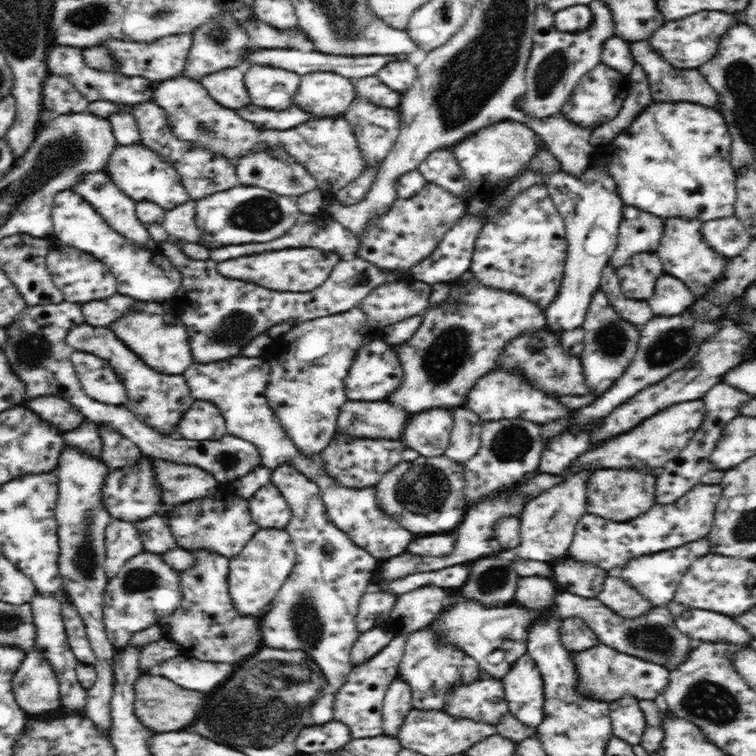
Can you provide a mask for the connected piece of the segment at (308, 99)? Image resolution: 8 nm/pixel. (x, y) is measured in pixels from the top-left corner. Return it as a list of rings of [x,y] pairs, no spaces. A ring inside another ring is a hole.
[[[332,72],[302,75],[294,98],[304,113],[314,117],[340,117],[355,99],[353,80]]]

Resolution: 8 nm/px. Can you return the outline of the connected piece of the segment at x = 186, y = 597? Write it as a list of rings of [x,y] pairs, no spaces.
[[[190,550],[190,553],[196,557],[196,564],[188,570],[180,571],[180,589],[183,595],[181,606],[173,614],[161,618],[157,625],[162,628],[165,637],[179,644],[182,654],[188,648],[190,656],[204,662],[236,664],[252,654],[256,655],[258,649],[264,646],[260,616],[243,616],[233,608],[234,604],[228,591],[230,559],[209,550]]]

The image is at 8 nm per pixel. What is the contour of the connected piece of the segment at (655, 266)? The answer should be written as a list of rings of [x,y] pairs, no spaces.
[[[656,252],[639,253],[632,256],[624,266],[617,269],[622,293],[626,298],[648,300],[660,276],[666,274]]]

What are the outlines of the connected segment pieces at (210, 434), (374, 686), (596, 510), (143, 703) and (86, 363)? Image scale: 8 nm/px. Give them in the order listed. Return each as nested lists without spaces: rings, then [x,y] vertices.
[[[194,401],[177,426],[177,437],[188,440],[220,440],[227,434],[220,409],[210,401]]]
[[[411,634],[397,635],[368,662],[353,666],[346,684],[334,696],[334,721],[340,721],[350,728],[353,739],[374,738],[383,735],[383,700],[388,685],[398,676],[400,662],[404,657],[405,644]]]
[[[633,468],[595,470],[588,480],[586,513],[614,522],[628,522],[638,518],[656,504],[656,472]]]
[[[142,676],[136,682],[136,716],[140,722],[156,732],[170,732],[170,730],[180,730],[188,724],[192,724],[198,716],[198,710],[202,706],[202,694],[194,690],[184,690],[182,686],[170,682],[168,678],[162,676]]]
[[[73,351],[70,360],[87,396],[114,406],[122,407],[122,404],[128,402],[124,383],[108,361],[86,351]]]

